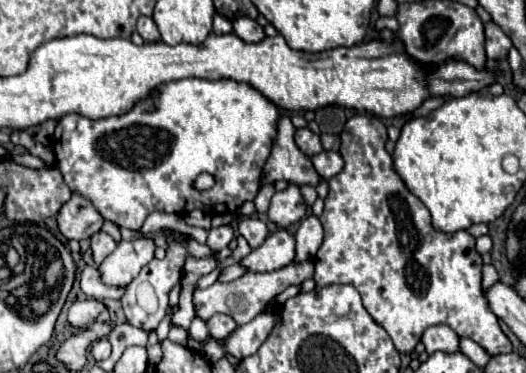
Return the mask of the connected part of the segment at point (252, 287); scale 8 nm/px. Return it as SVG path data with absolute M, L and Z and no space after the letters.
M292 261L290 265L272 271L272 273L246 273L240 279L232 281L232 283L214 283L208 289L198 289L194 291L194 307L196 307L196 315L202 319L210 319L214 313L226 313L232 315L232 319L238 325L244 325L248 321L252 321L256 315L262 313L262 309L268 305L268 301L272 301L280 291L284 291L290 285L300 285L302 281L312 277L312 261L302 261L296 263Z

